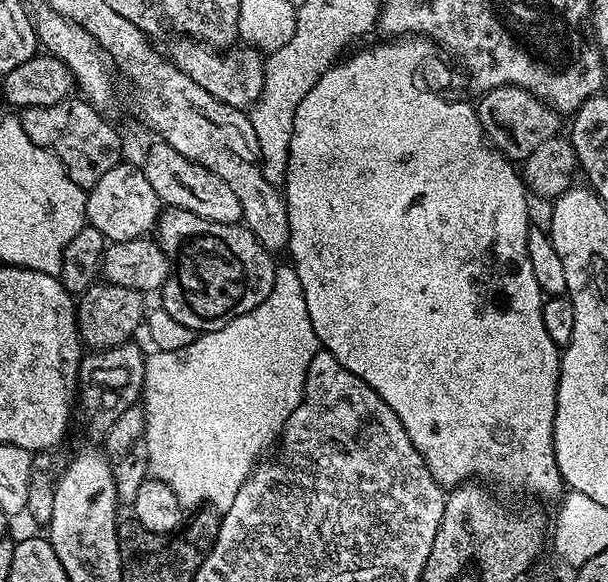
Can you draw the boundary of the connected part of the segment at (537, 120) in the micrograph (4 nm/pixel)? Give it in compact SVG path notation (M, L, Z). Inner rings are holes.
M500 86L488 88L481 93L482 101L477 101L478 121L486 141L500 155L511 162L525 162L540 146L540 142L548 142L548 138L559 135L563 117L555 112L549 104L536 98L528 90L520 86Z

